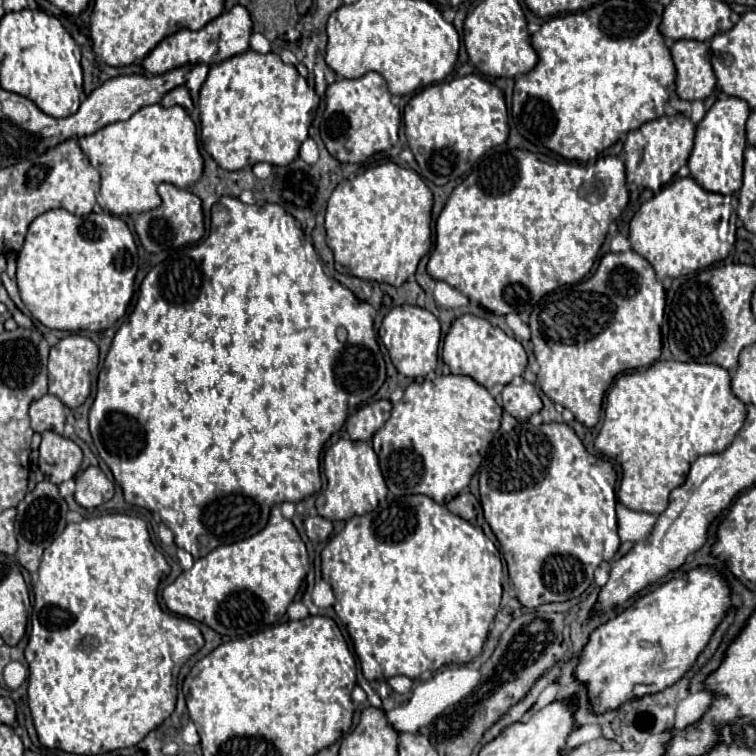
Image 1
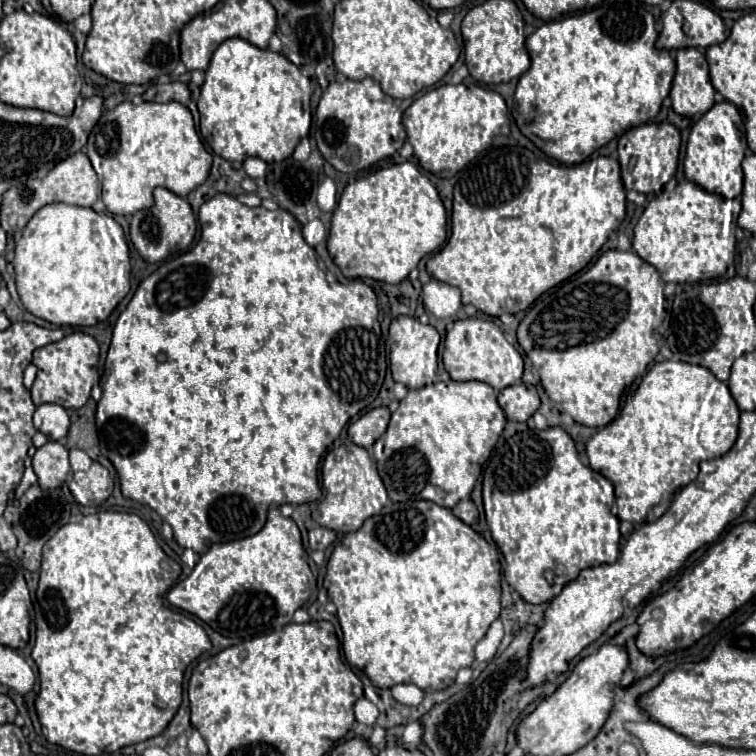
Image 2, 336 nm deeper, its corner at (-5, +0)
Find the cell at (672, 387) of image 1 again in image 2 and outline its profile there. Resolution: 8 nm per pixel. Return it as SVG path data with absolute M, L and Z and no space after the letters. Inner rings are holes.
M676 360L656 362L640 380L638 388L626 398L618 416L598 430L586 444L590 468L606 476L614 484L618 500L616 516L632 524L656 522L668 508L674 494L698 476L698 464L726 454L738 438L740 408L734 402L728 386L718 380L708 368Z

